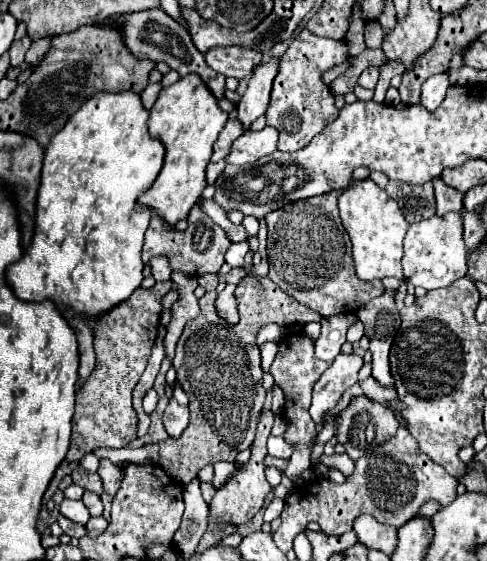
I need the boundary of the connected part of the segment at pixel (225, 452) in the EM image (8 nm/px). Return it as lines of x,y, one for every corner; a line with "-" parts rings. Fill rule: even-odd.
248,275
244,277
244,281
238,283
236,303
240,309
244,309
246,315
242,315
236,325
224,321
218,315
216,297
218,297
216,291
210,291
200,299
200,315
184,327
184,333
176,345
174,369
178,373
180,387
190,397
188,405
190,425
178,439
166,439
160,443
158,463
172,479
176,479
182,485
188,485
198,475
198,471
208,463
212,465
218,461
234,463
238,451
248,449
254,441
256,423
264,407
264,395
266,395
262,387
260,351
256,345
258,331
268,323
289,327
294,323
306,325
322,319
312,309
300,305
288,293
280,291
268,277
-
220,381
222,385
228,383
228,391
232,387
232,395
224,387
216,387

